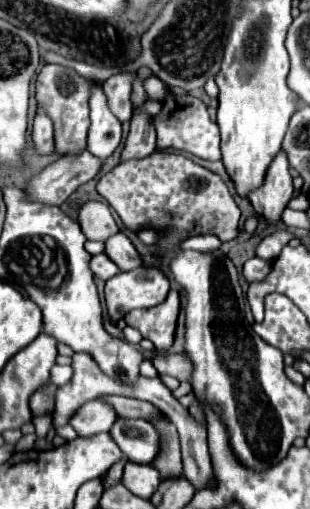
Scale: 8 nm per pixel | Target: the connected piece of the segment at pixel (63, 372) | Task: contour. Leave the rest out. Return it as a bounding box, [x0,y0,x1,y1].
[50,366,72,386]

